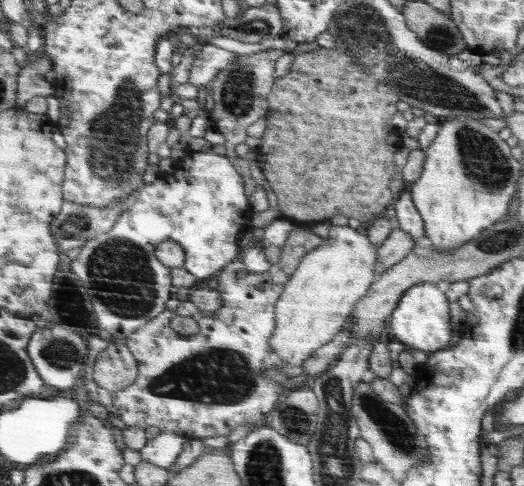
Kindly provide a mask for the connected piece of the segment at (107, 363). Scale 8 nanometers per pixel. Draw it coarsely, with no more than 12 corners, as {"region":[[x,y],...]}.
{"region":[[123,343],[98,355],[99,387],[119,391],[136,380],[137,361]]}

